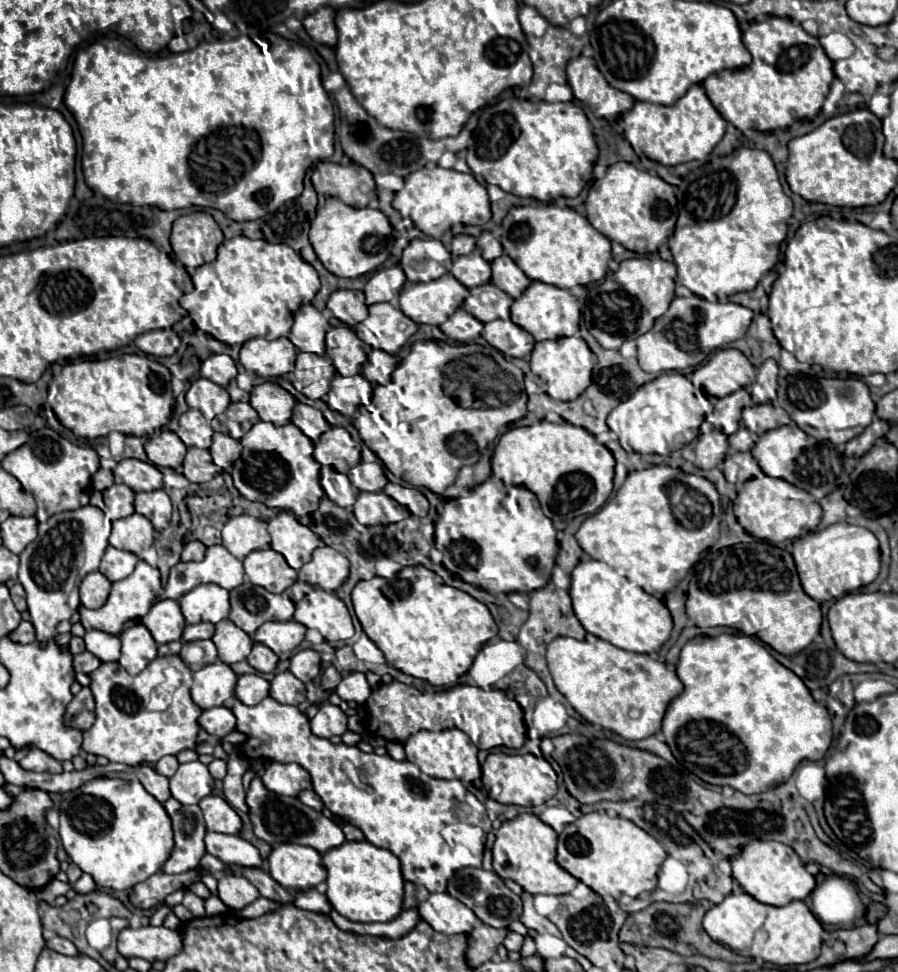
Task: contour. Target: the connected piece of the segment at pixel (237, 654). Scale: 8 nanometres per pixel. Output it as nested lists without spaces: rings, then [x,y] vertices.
[[[223,619],[215,625],[213,643],[219,649],[219,659],[229,665],[247,659],[253,647],[251,637],[245,631],[237,629],[237,625],[233,625],[229,619]]]

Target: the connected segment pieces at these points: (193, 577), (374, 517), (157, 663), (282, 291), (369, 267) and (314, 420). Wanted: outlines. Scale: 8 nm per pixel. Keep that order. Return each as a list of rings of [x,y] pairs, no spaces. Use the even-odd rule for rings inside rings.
[[[213,545],[199,563],[177,563],[171,569],[165,591],[159,599],[179,599],[201,583],[217,583],[223,589],[235,589],[244,583],[242,561],[235,559],[223,545]]]
[[[359,493],[353,513],[361,525],[388,525],[389,519],[381,509],[381,493]]]
[[[169,655],[169,657],[157,657],[155,661],[151,661],[139,675],[129,675],[119,663],[103,663],[101,669],[91,673],[91,691],[95,695],[95,703],[97,703],[97,719],[93,723],[93,727],[89,731],[83,733],[83,751],[93,753],[93,755],[103,755],[109,761],[115,763],[125,763],[125,765],[141,765],[141,763],[157,763],[161,757],[165,755],[177,755],[183,749],[195,749],[197,745],[197,733],[199,733],[199,715],[203,713],[201,707],[197,707],[191,699],[191,683],[193,683],[193,675],[189,671],[189,667],[181,661],[179,655]],[[173,665],[179,673],[183,673],[183,685],[175,691],[173,695],[173,703],[161,711],[161,713],[149,713],[145,709],[145,703],[149,703],[149,693],[159,685],[159,677],[163,675],[163,669]]]
[[[233,237],[221,243],[219,255],[213,263],[197,267],[193,275],[195,289],[181,297],[181,307],[187,309],[189,317],[197,325],[197,329],[209,333],[217,341],[225,345],[243,345],[253,337],[263,339],[279,339],[285,337],[293,325],[293,313],[313,301],[317,289],[321,287],[317,271],[305,263],[289,245],[283,243],[267,243],[263,239],[249,237]]]
[[[327,197],[311,221],[309,241],[323,267],[337,277],[361,277],[375,271],[387,257],[387,243],[391,237],[389,219],[377,209],[355,209],[335,197]]]
[[[297,403],[297,405],[293,407],[291,423],[297,425],[297,427],[299,427],[309,439],[313,439],[313,441],[315,441],[317,437],[321,437],[321,433],[325,433],[325,431],[331,427],[331,425],[325,421],[325,417],[323,417],[323,413],[321,413],[319,409],[313,409],[313,407],[305,405],[305,403]]]

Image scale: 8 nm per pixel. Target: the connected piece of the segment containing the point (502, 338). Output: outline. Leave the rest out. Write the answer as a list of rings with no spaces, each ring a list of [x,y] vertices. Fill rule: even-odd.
[[[503,319],[485,323],[483,337],[489,345],[493,345],[495,349],[499,349],[509,357],[525,357],[531,353],[535,345],[535,339],[525,329],[521,329],[513,321]]]

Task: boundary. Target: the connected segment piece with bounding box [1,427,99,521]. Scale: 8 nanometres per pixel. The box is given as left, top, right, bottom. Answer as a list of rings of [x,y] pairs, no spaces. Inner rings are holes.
[[[43,427],[29,433],[29,441],[9,453],[1,467],[19,479],[23,489],[31,493],[37,501],[35,517],[47,521],[51,515],[61,511],[73,511],[89,505],[91,497],[91,477],[99,469],[99,455],[91,447],[77,447],[71,441],[57,435],[53,429]]]

